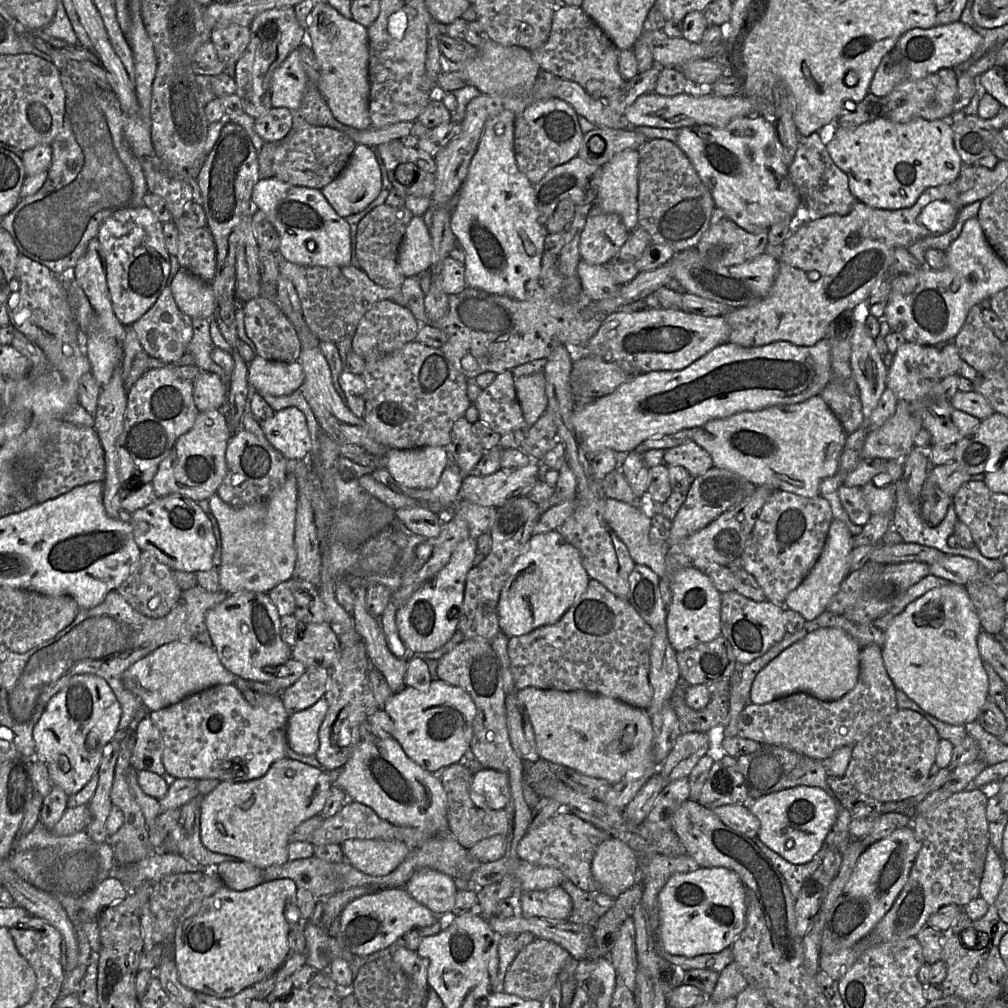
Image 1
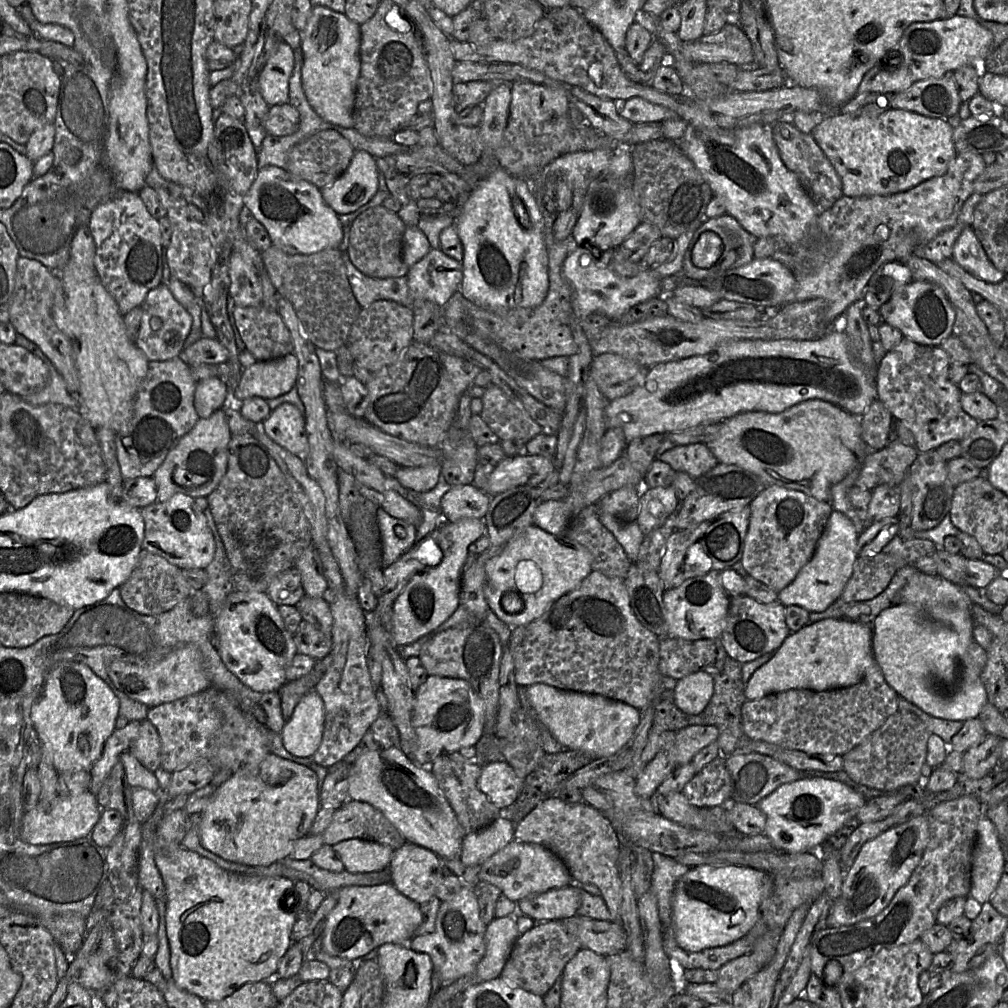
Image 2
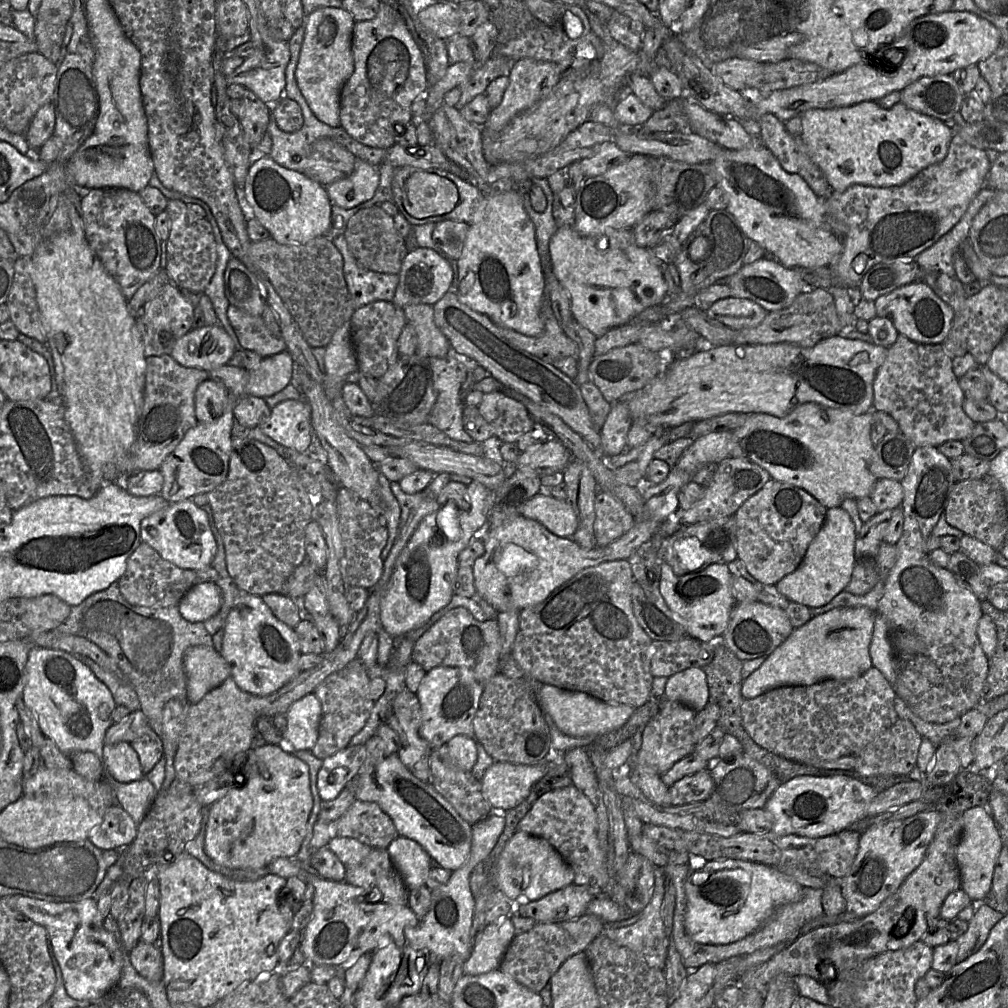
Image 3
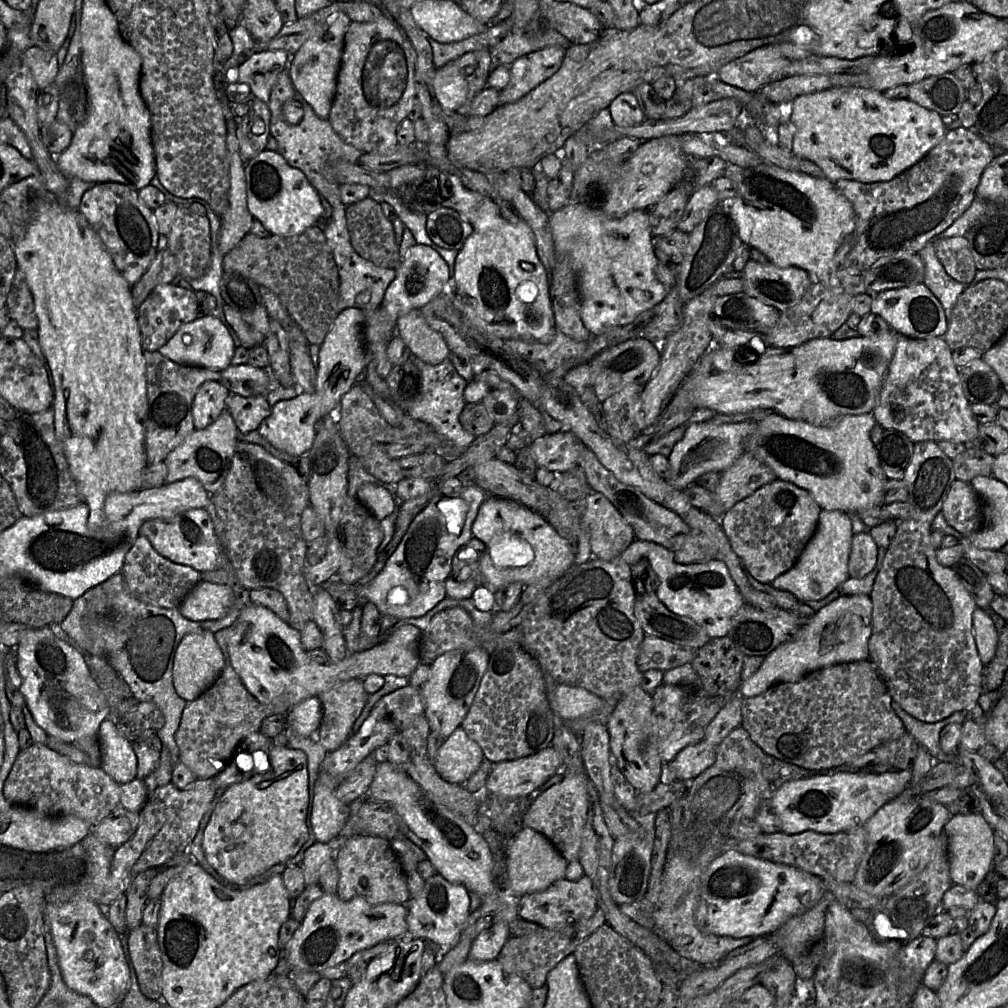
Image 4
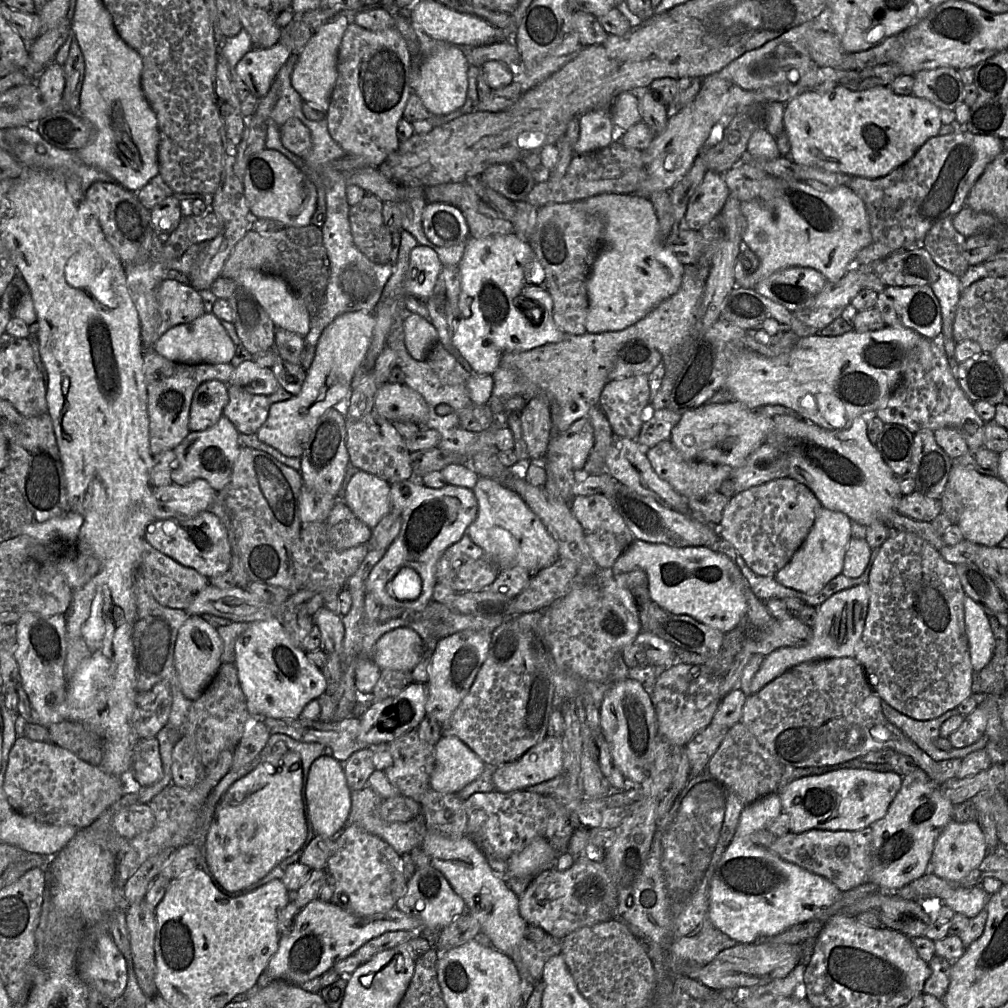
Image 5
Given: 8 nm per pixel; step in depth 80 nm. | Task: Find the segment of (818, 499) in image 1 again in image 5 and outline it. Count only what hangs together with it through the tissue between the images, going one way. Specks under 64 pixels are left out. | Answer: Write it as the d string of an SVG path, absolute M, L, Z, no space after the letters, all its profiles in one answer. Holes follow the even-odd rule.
M789 477L775 479L734 494L724 509L718 532L754 573L775 576L803 544L821 508L804 484Z

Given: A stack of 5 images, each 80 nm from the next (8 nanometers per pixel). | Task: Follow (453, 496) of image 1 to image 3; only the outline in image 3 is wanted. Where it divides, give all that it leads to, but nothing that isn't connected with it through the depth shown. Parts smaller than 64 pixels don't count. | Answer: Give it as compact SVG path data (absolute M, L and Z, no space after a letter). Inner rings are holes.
M391 482L390 487L401 510L400 522L395 543L387 558L384 559L383 575L372 591L381 591L387 587L400 552L423 518L439 508L436 498L429 493L407 494L397 482Z

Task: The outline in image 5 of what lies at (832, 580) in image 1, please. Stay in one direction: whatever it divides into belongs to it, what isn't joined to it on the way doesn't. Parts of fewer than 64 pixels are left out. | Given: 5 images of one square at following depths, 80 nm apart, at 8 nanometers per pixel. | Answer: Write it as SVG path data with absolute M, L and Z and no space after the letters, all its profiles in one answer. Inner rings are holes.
M821 508L803 544L789 563L775 574L776 581L808 595L817 594L828 582L842 573L851 538L851 519L842 512Z

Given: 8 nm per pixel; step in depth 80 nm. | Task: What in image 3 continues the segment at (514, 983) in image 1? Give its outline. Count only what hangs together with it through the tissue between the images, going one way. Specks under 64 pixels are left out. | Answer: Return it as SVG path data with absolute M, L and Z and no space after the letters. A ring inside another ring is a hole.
M589 913L570 921L536 923L528 932L513 938L505 952L500 969L521 985L539 993L568 958L584 951L601 934L604 924L601 918Z

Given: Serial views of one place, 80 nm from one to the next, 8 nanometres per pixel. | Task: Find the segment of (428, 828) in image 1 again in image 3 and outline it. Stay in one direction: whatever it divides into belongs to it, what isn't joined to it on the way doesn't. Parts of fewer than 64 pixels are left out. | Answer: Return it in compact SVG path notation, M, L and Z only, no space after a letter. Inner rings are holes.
M398 754L368 759L355 781L356 800L375 802L392 819L399 835L419 843L433 862L454 872L469 858L473 826L434 787L414 776Z

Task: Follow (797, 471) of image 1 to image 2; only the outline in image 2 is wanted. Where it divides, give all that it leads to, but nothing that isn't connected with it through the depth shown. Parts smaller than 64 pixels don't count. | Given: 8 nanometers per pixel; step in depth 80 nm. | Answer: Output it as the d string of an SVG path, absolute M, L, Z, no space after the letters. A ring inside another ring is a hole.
M822 399L800 402L780 413L744 412L721 422L721 427L706 442L719 463L739 466L762 479L767 485L778 485L804 492L820 501L830 499L831 487L842 480L865 457L866 444L858 416Z

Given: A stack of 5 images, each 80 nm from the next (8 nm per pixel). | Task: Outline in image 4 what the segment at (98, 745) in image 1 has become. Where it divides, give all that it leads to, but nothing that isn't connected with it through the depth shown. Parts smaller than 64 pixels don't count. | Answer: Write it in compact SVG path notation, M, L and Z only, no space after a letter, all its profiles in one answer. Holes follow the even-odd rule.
M49 626L24 630L14 652L21 677L20 692L39 727L48 736L71 744L83 737L97 736L101 723L110 717L110 708L106 695L91 675L83 653L74 644L58 638Z

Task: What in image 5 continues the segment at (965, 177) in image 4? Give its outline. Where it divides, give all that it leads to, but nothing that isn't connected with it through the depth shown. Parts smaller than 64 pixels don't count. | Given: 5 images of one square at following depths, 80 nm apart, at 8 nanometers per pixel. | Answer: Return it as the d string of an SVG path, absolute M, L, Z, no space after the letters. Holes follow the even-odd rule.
M956 130L950 134L929 138L908 161L885 176L878 178L853 176L847 186L864 202L872 241L858 252L851 267L855 266L854 264L864 265L883 260L901 250L923 247L925 235L930 228L943 218L953 217L966 205L967 195L975 182L986 166L1002 152L1004 152L1003 140L997 136Z

